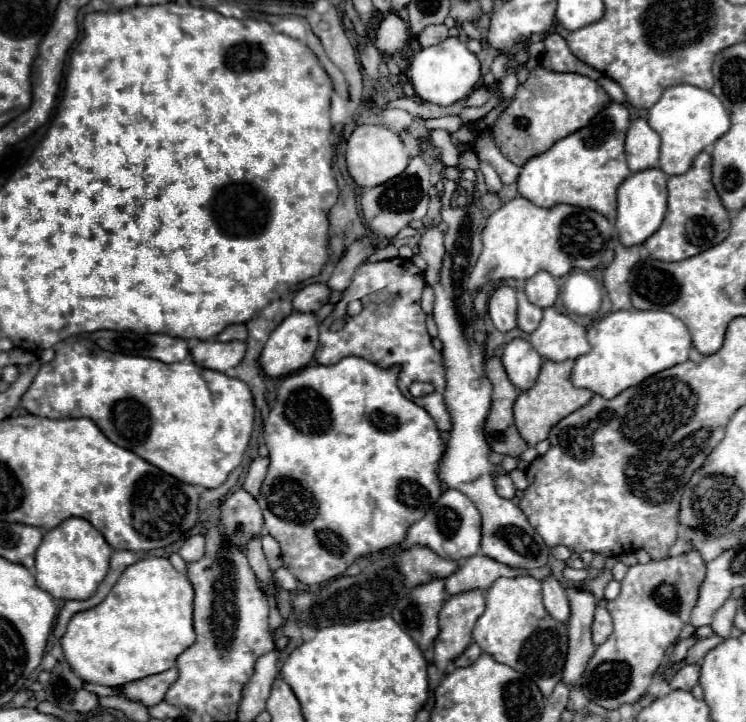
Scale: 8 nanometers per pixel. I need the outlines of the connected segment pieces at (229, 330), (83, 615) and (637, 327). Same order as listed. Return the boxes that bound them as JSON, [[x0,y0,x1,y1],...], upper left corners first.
[[215,324,247,342],[61,556,195,688],[571,310,691,398]]

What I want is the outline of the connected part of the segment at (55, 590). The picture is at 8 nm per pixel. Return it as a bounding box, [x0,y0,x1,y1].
[35,518,113,600]

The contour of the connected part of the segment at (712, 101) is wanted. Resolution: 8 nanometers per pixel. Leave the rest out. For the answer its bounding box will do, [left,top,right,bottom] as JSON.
[649,84,729,174]

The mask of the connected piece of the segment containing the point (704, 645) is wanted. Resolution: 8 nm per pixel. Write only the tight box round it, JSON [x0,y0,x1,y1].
[685,634,721,664]

